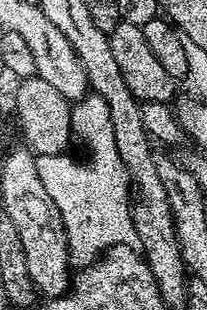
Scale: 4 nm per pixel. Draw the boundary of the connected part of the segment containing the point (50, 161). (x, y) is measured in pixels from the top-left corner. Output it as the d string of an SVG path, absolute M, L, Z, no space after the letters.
M88 92L85 97L74 102L71 110L71 125L77 137L87 144L87 149L91 152L91 162L82 165L81 162L74 161L71 155L47 155L39 161L39 174L41 183L45 183L45 191L49 191L49 199L53 199L53 203L57 203L57 211L61 211L72 266L86 267L96 264L101 255L116 247L138 246L139 236L131 218L133 197L129 192L127 168L125 163L121 163L121 155L117 151L117 139L113 135L113 119L109 115L109 107L105 99L101 99L101 95Z

